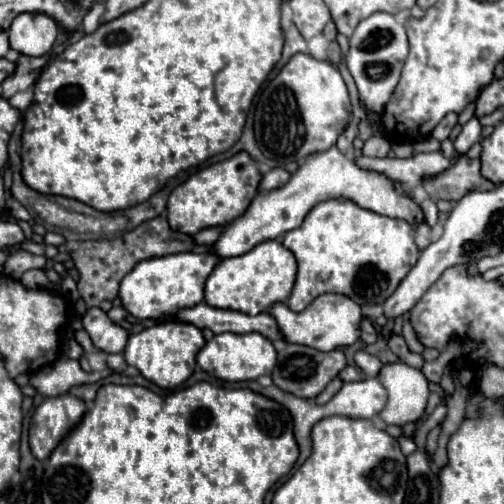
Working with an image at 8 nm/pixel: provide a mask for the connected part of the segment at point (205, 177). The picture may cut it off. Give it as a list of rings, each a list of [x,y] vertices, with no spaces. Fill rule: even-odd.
[[[238,152],[224,162],[202,168],[184,184],[172,190],[168,198],[168,224],[174,232],[184,234],[196,234],[212,226],[224,226],[246,212],[250,200],[256,196],[258,182],[260,172],[256,168],[256,162],[246,152]]]

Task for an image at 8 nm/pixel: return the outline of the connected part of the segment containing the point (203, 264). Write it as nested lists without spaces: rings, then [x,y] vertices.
[[[194,252],[142,260],[120,282],[120,294],[118,296],[122,300],[124,310],[128,314],[140,318],[140,320],[158,318],[162,314],[174,312],[178,308],[196,306],[204,300],[206,278],[210,276],[210,272],[214,270],[214,266],[218,262],[220,262],[220,258],[214,254],[194,254]]]

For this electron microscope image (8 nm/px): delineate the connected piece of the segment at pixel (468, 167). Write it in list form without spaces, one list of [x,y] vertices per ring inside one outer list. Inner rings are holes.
[[[462,156],[456,164],[452,164],[446,172],[438,174],[436,178],[424,184],[426,192],[436,200],[450,200],[458,202],[470,190],[492,190],[498,184],[486,180],[480,174],[480,160],[472,160]]]

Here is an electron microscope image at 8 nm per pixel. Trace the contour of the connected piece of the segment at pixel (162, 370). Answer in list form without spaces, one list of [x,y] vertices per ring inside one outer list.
[[[168,322],[160,326],[150,326],[134,336],[128,338],[128,344],[124,348],[124,358],[130,366],[138,368],[144,378],[154,382],[156,386],[164,390],[172,390],[178,384],[182,384],[196,368],[196,354],[206,344],[200,328],[192,324],[180,324],[180,322]]]

